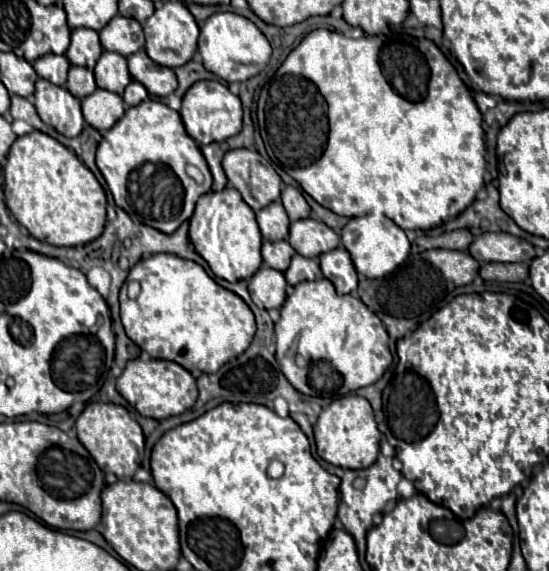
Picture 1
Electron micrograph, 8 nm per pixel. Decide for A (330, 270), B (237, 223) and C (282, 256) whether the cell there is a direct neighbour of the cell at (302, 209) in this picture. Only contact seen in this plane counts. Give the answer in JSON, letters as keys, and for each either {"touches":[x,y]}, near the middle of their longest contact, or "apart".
{"A":"apart","B":"apart","C":"apart"}

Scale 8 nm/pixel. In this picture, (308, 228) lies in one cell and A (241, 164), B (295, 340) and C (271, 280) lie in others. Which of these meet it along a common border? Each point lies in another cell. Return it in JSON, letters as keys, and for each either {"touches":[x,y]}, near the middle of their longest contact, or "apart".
{"A":"apart","B":"apart","C":"apart"}

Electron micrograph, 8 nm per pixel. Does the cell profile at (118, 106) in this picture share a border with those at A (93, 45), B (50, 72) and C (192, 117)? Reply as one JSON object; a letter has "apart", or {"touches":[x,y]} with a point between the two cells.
{"A":"apart","B":"apart","C":"apart"}

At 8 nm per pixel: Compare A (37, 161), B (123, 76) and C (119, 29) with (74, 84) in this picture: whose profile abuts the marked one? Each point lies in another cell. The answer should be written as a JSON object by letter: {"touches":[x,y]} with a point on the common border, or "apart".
{"A":"apart","B":{"touches":[94,79]},"C":"apart"}

